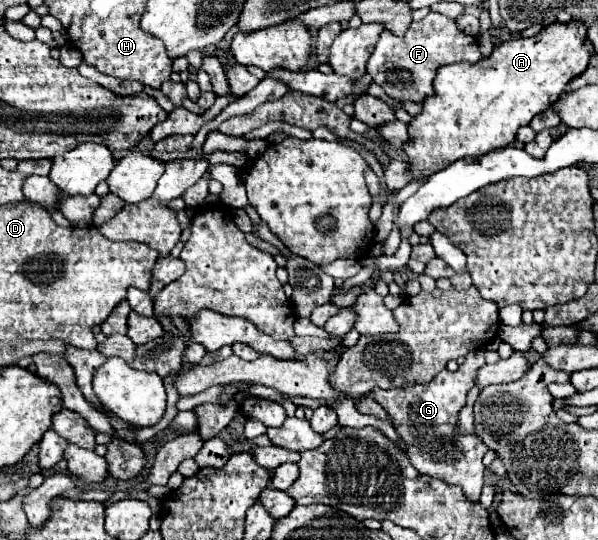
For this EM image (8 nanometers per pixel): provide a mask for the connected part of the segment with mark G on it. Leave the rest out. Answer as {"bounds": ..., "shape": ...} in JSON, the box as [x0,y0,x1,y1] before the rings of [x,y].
{"bounds":[374,352,484,502],"shape":[[[470,352],[466,362],[456,370],[442,370],[428,384],[416,384],[408,388],[392,388],[392,390],[374,390],[376,402],[390,412],[394,420],[396,432],[406,440],[410,454],[410,462],[418,468],[418,472],[440,476],[450,484],[460,484],[466,498],[472,502],[480,500],[484,464],[482,464],[482,440],[476,436],[458,436],[454,440],[454,420],[458,420],[458,412],[466,404],[466,394],[474,386],[474,372],[484,364],[484,352]]]}

